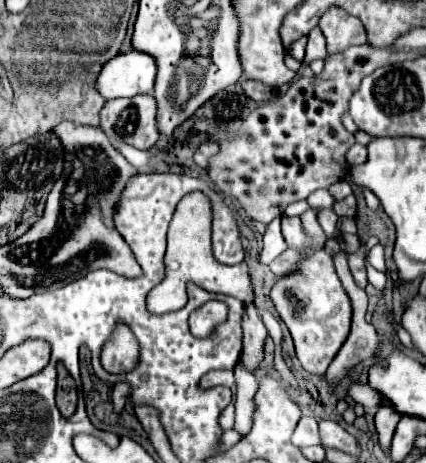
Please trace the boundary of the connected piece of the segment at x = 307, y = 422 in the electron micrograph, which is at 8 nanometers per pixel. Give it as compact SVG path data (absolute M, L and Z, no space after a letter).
M301 417L291 443L295 447L307 447L307 445L321 445L321 437L319 437L319 429L317 429L317 419L315 417Z

